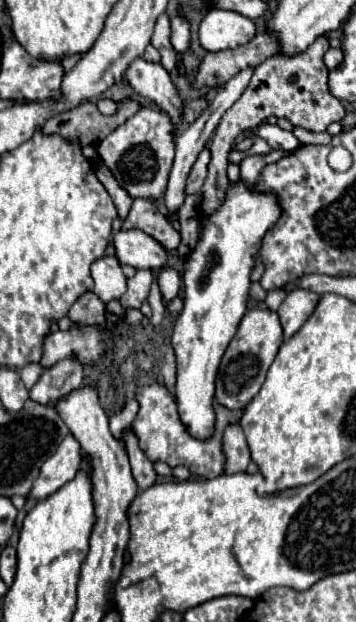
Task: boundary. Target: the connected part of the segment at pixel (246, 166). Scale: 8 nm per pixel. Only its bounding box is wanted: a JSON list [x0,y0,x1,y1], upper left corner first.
[241,149,295,185]

